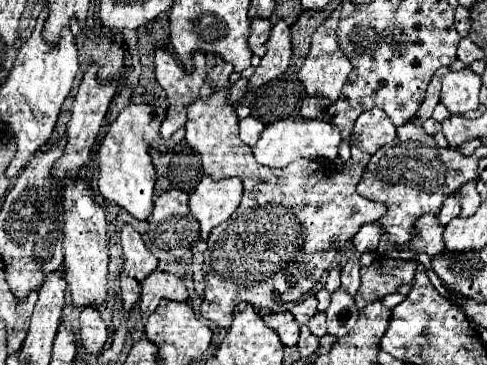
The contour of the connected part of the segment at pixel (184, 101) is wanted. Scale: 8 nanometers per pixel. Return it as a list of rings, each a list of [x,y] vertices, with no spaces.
[[[157,49],[155,51],[155,69],[157,81],[165,89],[169,99],[167,117],[161,125],[161,137],[169,139],[177,129],[185,127],[187,123],[187,107],[195,99],[199,99],[199,89],[207,77],[207,63],[195,63],[195,69],[187,73],[179,59],[175,59],[169,51]]]

